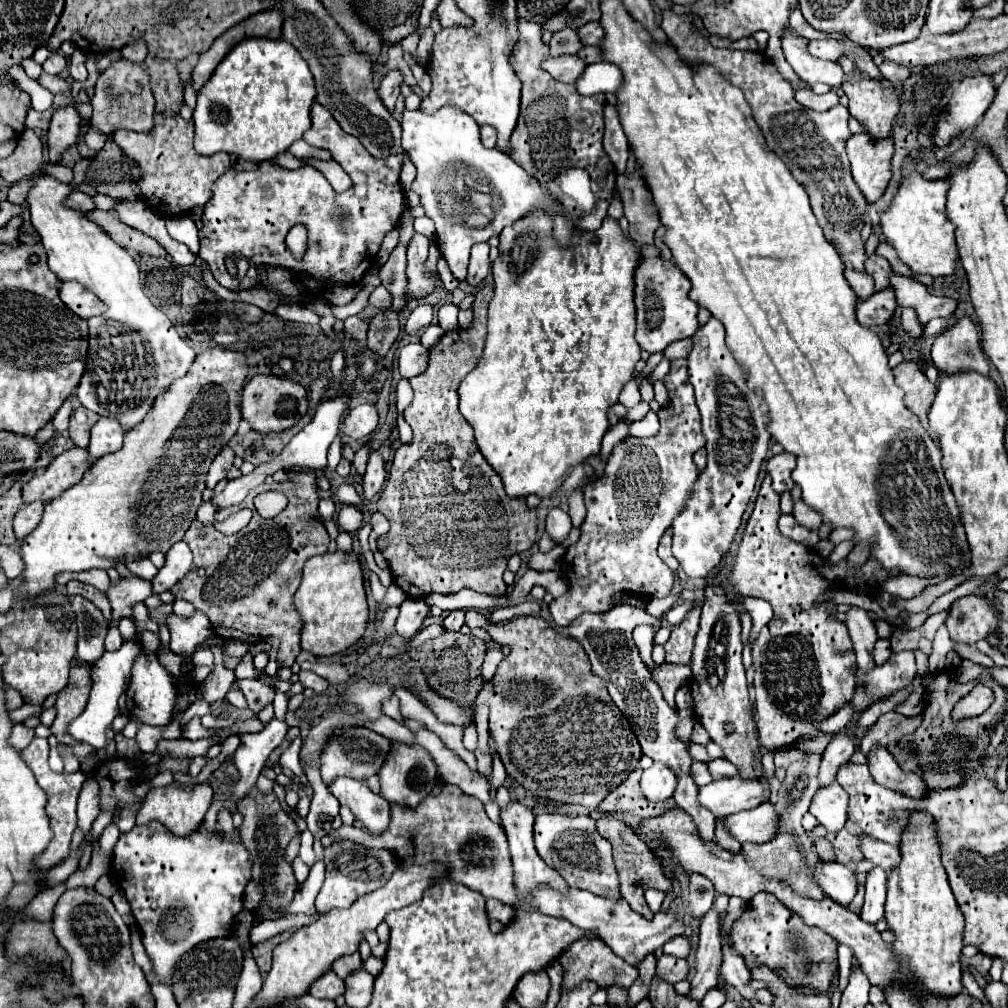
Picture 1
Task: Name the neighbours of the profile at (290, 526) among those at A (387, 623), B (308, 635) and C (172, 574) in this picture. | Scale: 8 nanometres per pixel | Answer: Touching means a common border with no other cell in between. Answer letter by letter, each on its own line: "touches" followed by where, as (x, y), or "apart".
A: apart
B: touches (295, 594)
C: touches (190, 567)

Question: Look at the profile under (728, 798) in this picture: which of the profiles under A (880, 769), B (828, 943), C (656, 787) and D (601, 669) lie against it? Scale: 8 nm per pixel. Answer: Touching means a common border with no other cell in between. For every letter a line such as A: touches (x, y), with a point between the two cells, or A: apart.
A: apart
B: apart
C: apart
D: touches (703, 805)

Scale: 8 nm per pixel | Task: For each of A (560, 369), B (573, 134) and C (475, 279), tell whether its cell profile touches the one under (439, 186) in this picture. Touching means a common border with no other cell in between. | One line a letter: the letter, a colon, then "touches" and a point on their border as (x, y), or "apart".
A: touches (523, 216)
B: touches (528, 173)
C: touches (470, 255)

